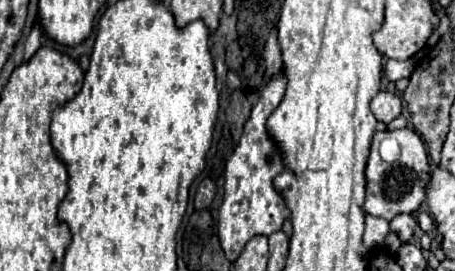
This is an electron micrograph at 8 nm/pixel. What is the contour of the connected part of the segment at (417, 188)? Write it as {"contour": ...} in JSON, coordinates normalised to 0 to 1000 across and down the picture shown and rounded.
{"contour":[[[908,476],[824,491],[807,594],[807,734],[802,786],[859,815],[877,786],[908,786],[934,734],[934,690],[947,653],[938,550]]]}

